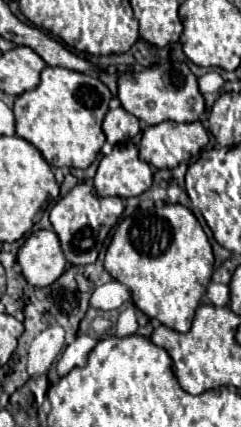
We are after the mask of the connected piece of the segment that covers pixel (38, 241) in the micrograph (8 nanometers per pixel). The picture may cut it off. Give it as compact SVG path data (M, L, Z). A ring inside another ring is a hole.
M53 230L31 232L17 252L17 262L23 278L31 286L53 284L67 266L65 256L61 254L59 238Z

